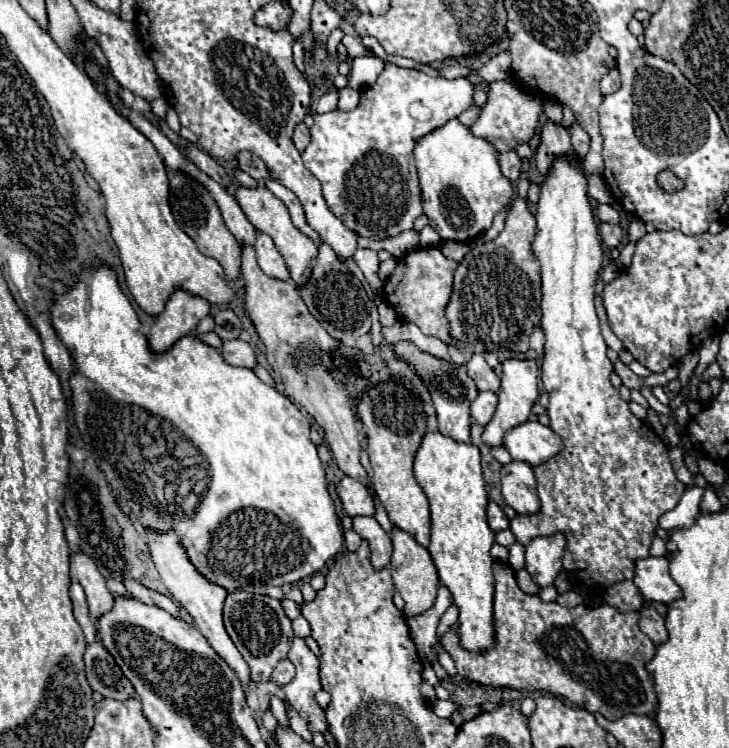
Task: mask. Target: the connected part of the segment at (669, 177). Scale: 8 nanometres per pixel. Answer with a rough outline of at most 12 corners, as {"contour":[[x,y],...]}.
{"contour":[[670,170],[658,174],[658,186],[668,194],[682,190],[682,178]]}

